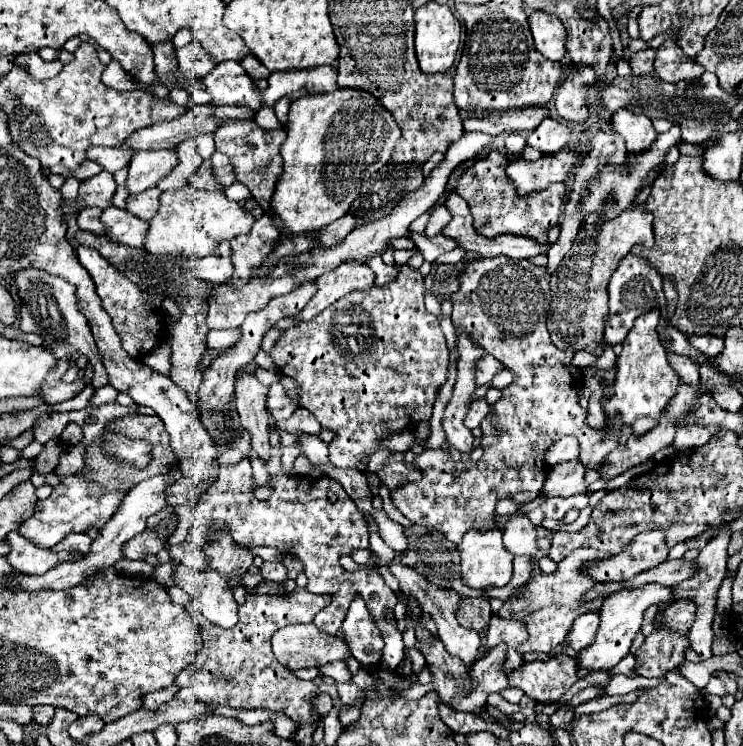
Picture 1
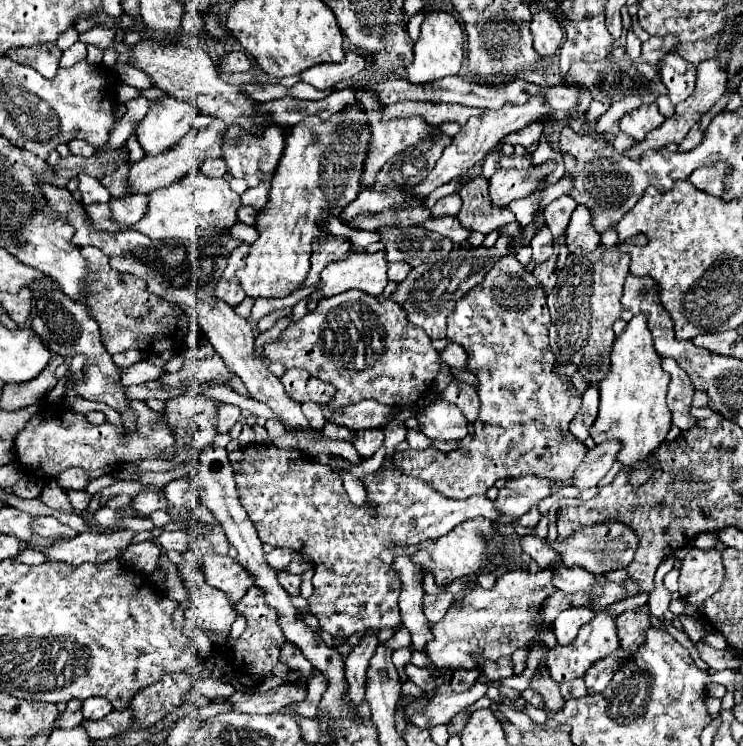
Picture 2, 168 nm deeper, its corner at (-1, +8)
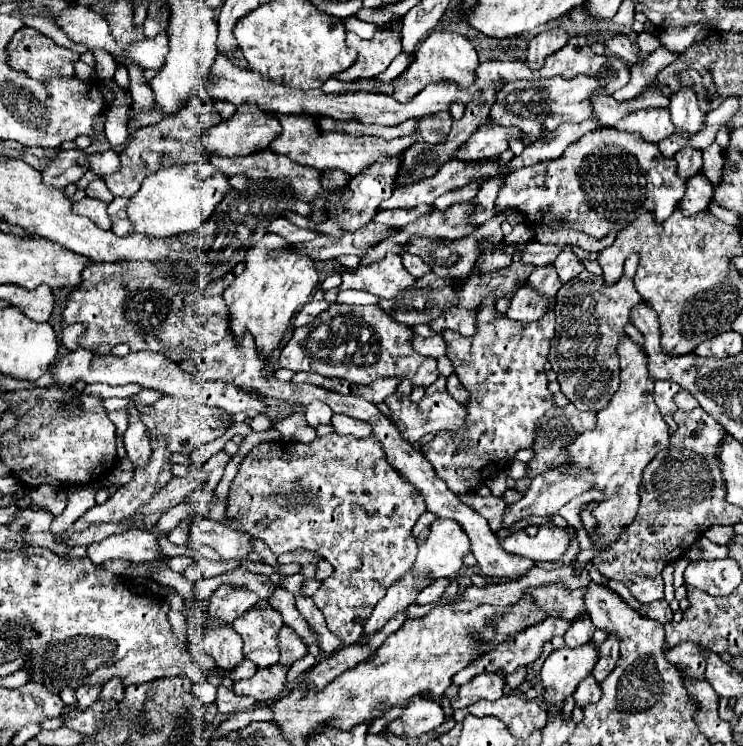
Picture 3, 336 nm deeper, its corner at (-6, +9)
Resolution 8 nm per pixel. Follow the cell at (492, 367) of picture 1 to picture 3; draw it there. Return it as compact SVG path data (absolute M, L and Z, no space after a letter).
M415 336L413 340L413 348L423 354L423 356L431 356L431 358L441 358L441 356L447 356L447 344L441 336L431 336L431 338L421 338L421 336Z

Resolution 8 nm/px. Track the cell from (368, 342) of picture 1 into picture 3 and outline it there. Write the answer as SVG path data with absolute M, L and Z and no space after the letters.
M333 304L317 320L307 326L295 328L291 340L283 346L279 366L293 372L307 370L327 378L341 378L351 384L367 386L379 378L407 378L413 386L427 388L437 380L437 360L415 352L413 328L397 324L377 304L355 306L355 304Z

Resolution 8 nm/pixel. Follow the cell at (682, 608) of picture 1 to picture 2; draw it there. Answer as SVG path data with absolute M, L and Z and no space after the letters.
M624 611L616 617L616 629L620 637L620 647L624 653L632 655L644 641L644 629L648 629L648 615L636 611Z

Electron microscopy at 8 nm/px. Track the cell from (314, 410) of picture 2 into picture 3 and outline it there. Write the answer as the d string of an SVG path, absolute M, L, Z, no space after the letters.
M313 400L313 404L309 404L305 408L305 418L311 428L317 428L321 424L329 424L331 416L333 416L333 410L325 408L325 404L321 404L321 400Z

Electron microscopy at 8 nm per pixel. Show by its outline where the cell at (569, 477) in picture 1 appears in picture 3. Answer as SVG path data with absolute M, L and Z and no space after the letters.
M467 494L467 496L461 496L461 500L467 506L475 508L489 522L489 526L491 526L493 532L497 532L497 530L503 528L501 520L505 516L505 508L509 508L509 504L505 502L505 498L497 498L497 496L483 498L479 494Z

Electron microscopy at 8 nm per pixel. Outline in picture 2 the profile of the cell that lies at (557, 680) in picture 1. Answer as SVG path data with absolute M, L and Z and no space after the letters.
M546 669L534 673L534 677L530 681L530 689L534 689L542 697L544 707L546 707L548 713L558 713L564 707L564 697L560 695L560 685L556 685L548 677Z

